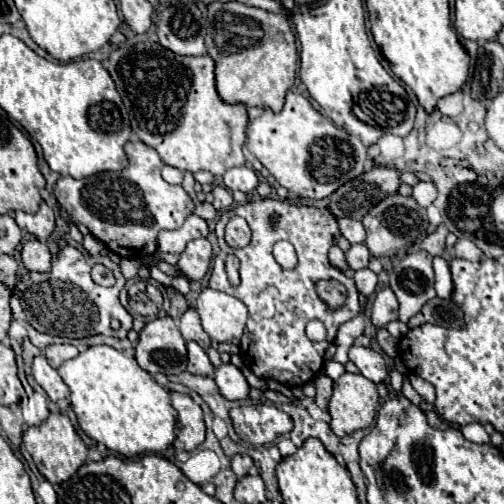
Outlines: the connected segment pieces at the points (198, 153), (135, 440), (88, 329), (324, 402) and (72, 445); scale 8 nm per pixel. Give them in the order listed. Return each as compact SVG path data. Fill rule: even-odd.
M146 40L112 50L106 70L128 108L132 132L154 148L164 164L182 172L208 170L214 176L246 164L242 146L248 114L242 104L230 106L220 100L214 82L214 60L210 56L178 56L158 42Z
M90 346L76 358L66 360L58 374L70 388L70 404L80 428L94 440L106 444L126 458L142 452L162 452L176 437L177 412L164 390L134 358L112 346Z
M64 246L58 250L58 254L52 256L52 268L48 272L44 274L28 272L26 276L22 276L22 280L14 286L14 296L16 298L20 296L20 304L24 308L26 320L38 332L52 334L52 336L66 336L66 338L86 338L92 334L126 338L128 332L132 330L132 316L118 300L118 294L124 288L124 284L126 280L120 268L110 258L90 256L74 246ZM98 262L114 272L116 284L112 288L98 286L90 278L90 268ZM114 318L122 322L120 330L110 328L110 322Z
M318 376L316 380L314 380L314 386L316 386L316 404L326 412L328 410L328 400L330 400L330 396L332 396L332 380L328 378L328 376Z
M50 414L46 422L40 426L30 426L22 436L24 448L30 452L36 468L50 484L62 484L66 482L84 462L88 454L88 446L82 442L82 438L76 434L72 422L64 414Z

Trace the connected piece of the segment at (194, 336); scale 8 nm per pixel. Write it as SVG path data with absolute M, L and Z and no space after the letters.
M188 308L188 310L180 316L178 328L180 328L180 332L182 332L182 336L184 336L186 342L188 342L188 340L194 340L194 342L198 342L204 350L208 350L208 346L210 346L210 336L204 332L196 308Z

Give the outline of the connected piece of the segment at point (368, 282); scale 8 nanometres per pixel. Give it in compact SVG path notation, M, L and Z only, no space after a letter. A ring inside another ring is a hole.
M362 268L358 272L354 272L354 282L356 282L356 288L362 296L372 296L376 292L376 286L378 286L378 276L370 270L370 268Z

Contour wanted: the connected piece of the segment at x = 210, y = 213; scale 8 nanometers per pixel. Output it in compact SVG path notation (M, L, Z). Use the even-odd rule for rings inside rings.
M198 202L198 204L196 204L194 214L196 214L196 216L200 216L200 218L204 218L206 222L210 222L210 220L214 220L214 218L218 216L218 212L214 210L214 206L212 206L212 204L208 204L208 202Z

